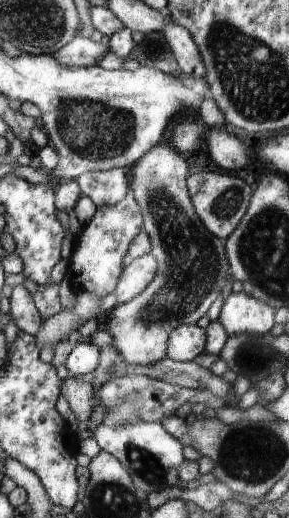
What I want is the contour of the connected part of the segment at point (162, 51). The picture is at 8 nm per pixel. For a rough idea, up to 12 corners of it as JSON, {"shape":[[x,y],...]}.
{"shape":[[162,33],[146,34],[128,59],[165,73],[180,70]]}

